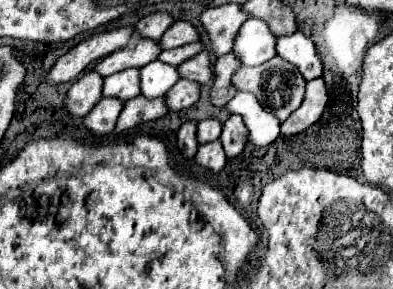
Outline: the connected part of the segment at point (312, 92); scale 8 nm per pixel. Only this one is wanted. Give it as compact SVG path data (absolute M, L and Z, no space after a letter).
M316 78L316 80L306 82L306 92L304 92L304 100L302 100L300 108L292 116L288 116L286 122L282 122L280 132L284 136L292 136L292 134L306 130L322 116L326 102L328 102L328 96L326 96L324 80Z

